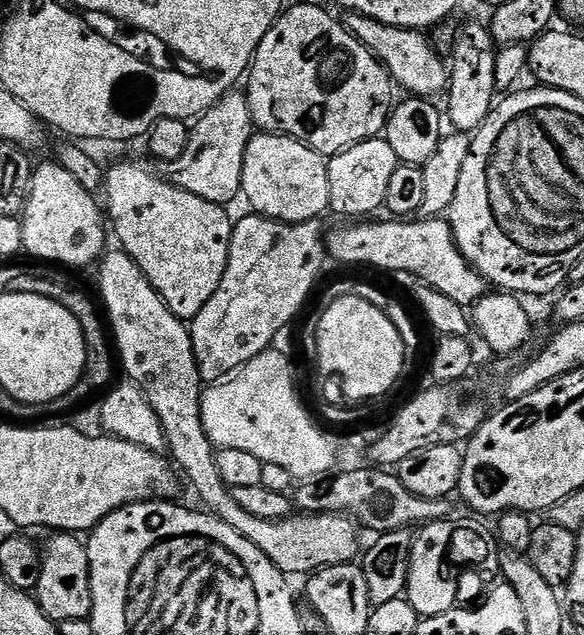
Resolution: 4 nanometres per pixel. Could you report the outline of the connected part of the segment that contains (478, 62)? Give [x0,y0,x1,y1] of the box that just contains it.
[447,21,499,134]

